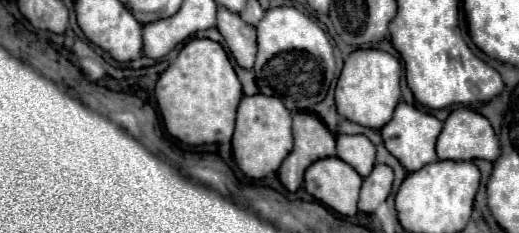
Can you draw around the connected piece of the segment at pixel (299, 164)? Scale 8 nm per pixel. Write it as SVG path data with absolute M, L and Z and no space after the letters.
M294 112L294 150L284 158L278 174L280 182L296 192L304 180L306 168L318 158L336 156L334 134L326 128L326 124L308 112Z

